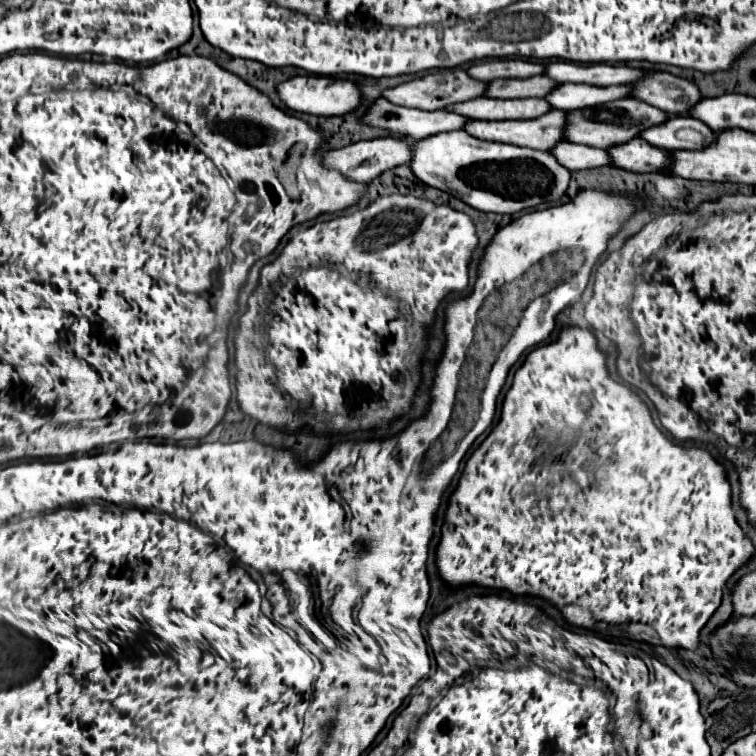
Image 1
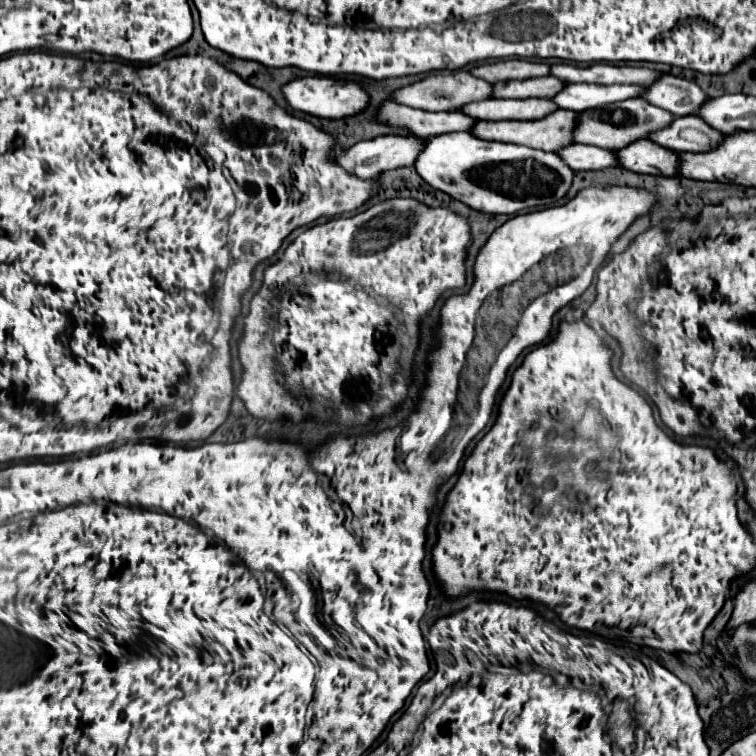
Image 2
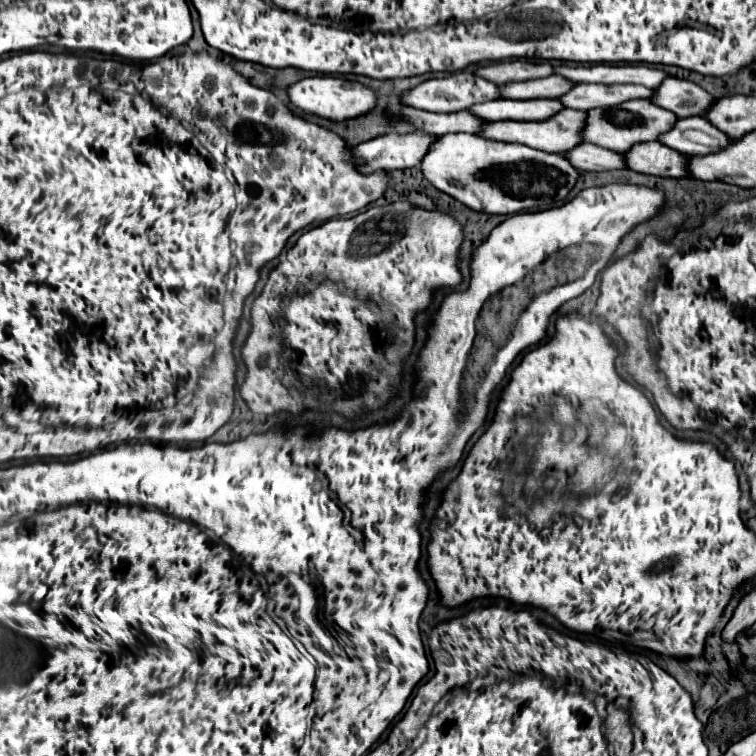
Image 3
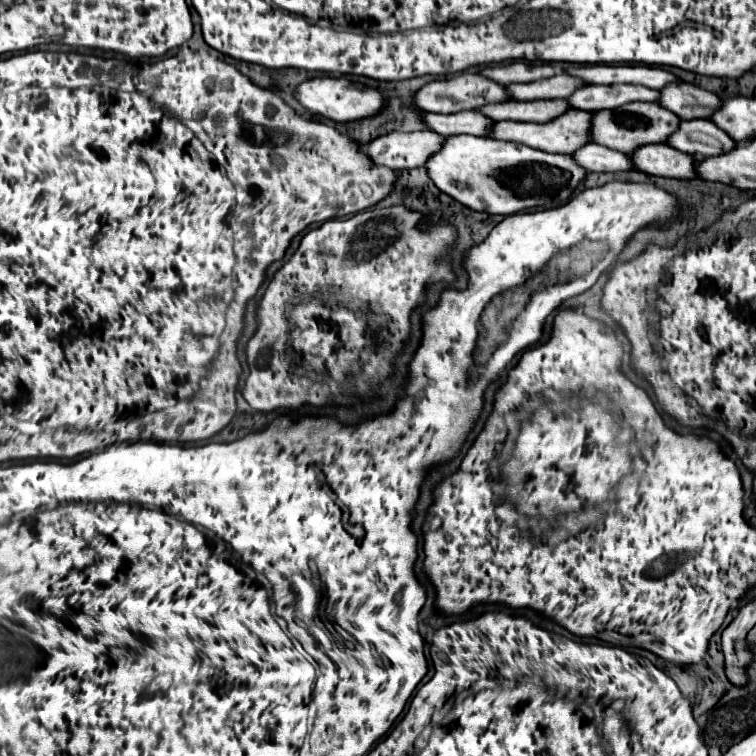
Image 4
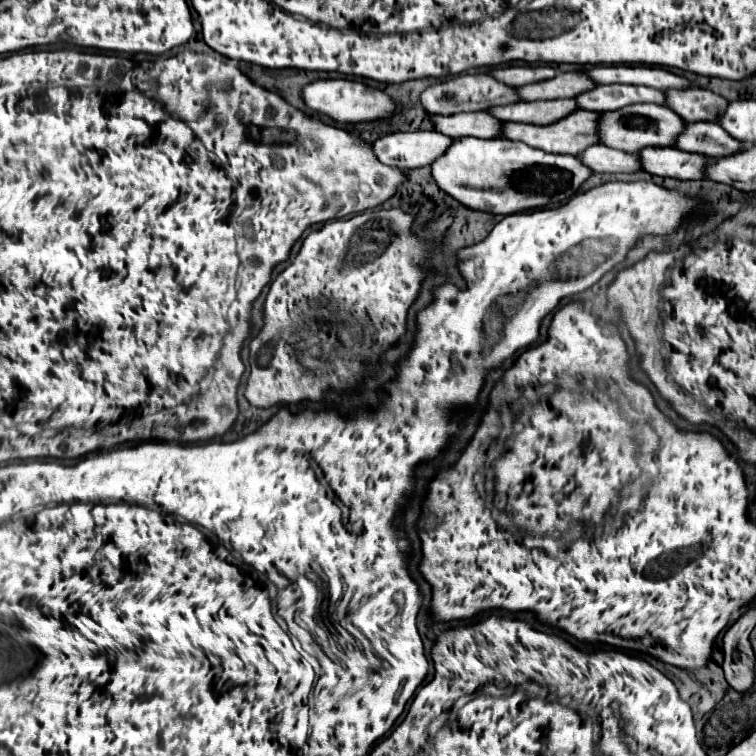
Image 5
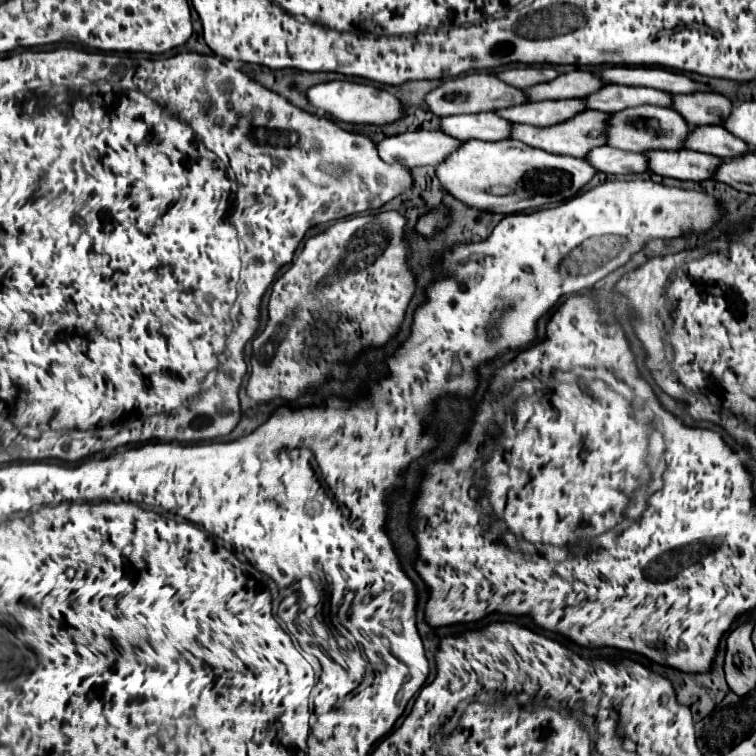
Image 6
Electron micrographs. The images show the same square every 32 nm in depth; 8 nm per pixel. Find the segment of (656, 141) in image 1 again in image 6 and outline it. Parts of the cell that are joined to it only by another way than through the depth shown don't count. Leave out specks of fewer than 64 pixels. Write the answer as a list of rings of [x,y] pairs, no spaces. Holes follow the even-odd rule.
[[[694,126],[686,140],[686,148],[714,154],[724,160],[734,160],[750,152],[750,146],[732,136],[724,126]]]

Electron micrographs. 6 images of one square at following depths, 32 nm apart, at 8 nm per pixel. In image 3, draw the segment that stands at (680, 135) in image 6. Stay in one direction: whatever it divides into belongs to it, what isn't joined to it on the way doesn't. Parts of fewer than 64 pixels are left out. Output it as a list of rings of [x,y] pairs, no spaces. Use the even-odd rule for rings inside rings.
[[[630,100],[616,108],[590,110],[582,138],[584,138],[584,142],[592,142],[592,144],[598,144],[608,150],[628,152],[628,148],[632,148],[634,144],[658,140],[662,134],[666,134],[676,124],[676,120],[678,120],[676,114],[656,106],[650,100]]]

